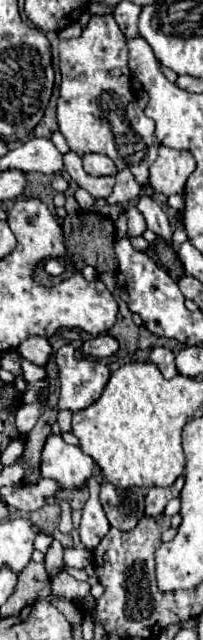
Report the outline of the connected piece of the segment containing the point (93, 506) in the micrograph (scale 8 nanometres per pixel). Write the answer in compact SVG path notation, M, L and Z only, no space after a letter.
M97 470L91 478L89 478L89 500L83 506L83 516L81 516L81 542L85 544L85 548L93 550L101 538L109 532L109 520L101 508L99 502L99 486L103 480L103 472Z

